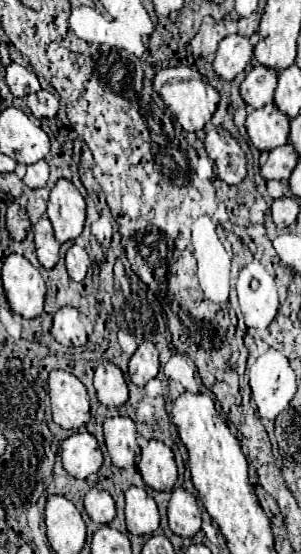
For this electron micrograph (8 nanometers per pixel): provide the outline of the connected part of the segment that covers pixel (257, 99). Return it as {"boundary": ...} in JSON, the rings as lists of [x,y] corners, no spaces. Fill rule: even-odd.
{"boundary":[[[255,64],[241,82],[241,98],[247,104],[247,108],[257,110],[273,102],[275,86],[277,86],[275,70],[263,70],[263,66]]]}

